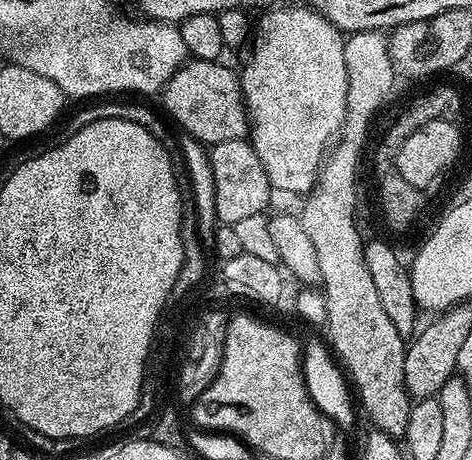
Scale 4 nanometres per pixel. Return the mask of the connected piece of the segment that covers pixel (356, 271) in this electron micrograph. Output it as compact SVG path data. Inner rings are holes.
M375 29L348 34L345 37L345 62L345 121L335 144L321 163L321 174L312 191L304 198L305 206L299 210L299 216L303 231L307 231L311 243L315 243L315 255L319 258L319 285L325 295L324 324L329 325L328 344L339 358L356 396L361 396L366 415L377 424L374 426L389 437L401 439L405 436L411 408L411 398L403 379L407 341L402 333L395 331L391 319L383 312L371 271L367 271L363 236L357 230L356 217L357 164L361 161L361 148L365 145L369 124L384 107L395 78L386 34Z

